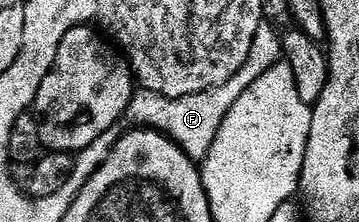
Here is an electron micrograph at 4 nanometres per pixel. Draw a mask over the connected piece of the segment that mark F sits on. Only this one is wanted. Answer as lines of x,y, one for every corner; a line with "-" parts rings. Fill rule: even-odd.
268,21
257,29
254,36
249,59
242,65
237,75
233,75
224,84
207,88
205,91
195,92
193,95
169,97
159,92
144,90
136,93
127,108
126,122
135,127
155,129
166,134
171,140
177,142
186,151
191,161
201,163
212,149
213,139
224,122
225,115
229,113
237,99
253,85
269,69
282,58
282,34
280,30

